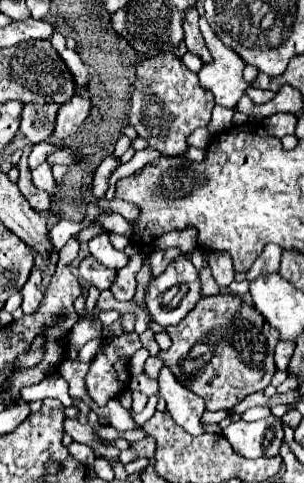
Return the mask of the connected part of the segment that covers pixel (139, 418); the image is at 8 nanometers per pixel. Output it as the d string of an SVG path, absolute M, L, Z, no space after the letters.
M149 397L148 403L145 409L141 413L131 413L131 417L134 422L140 426L143 426L146 421L148 421L156 411L156 403L159 397Z

